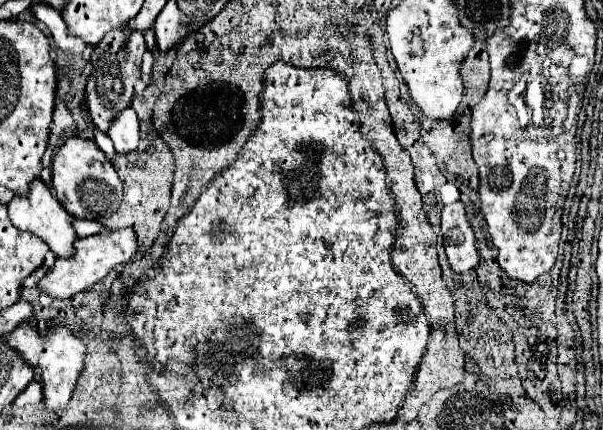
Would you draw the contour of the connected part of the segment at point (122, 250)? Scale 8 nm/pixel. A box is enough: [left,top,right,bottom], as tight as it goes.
[37,227,137,299]

